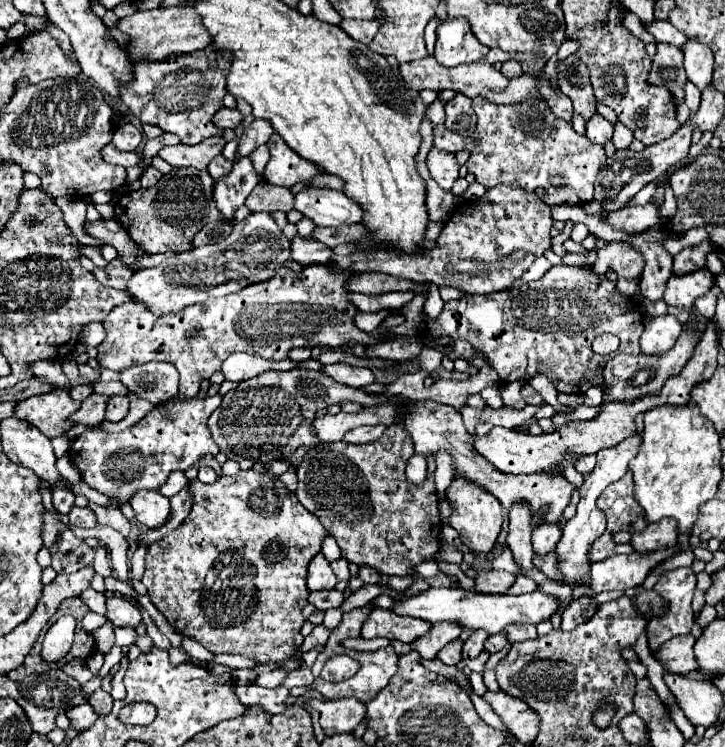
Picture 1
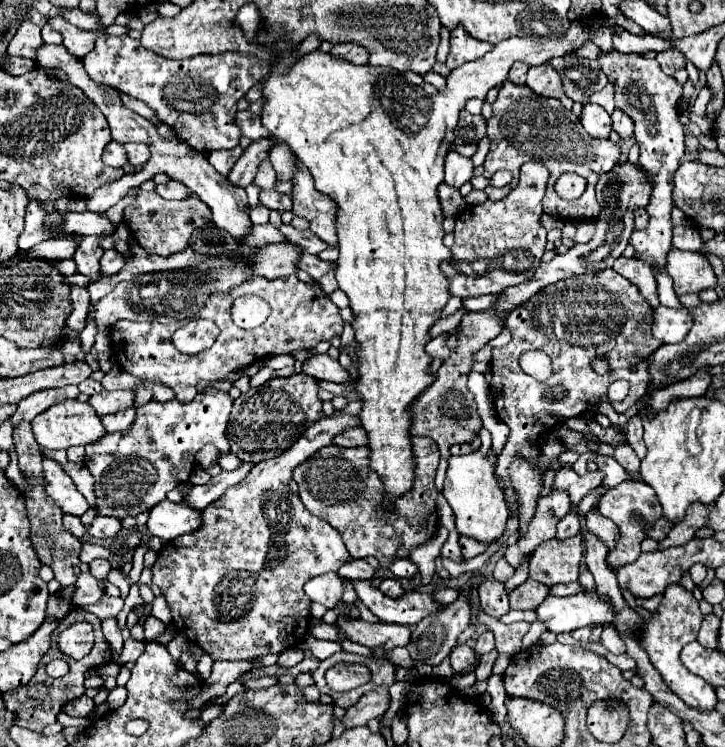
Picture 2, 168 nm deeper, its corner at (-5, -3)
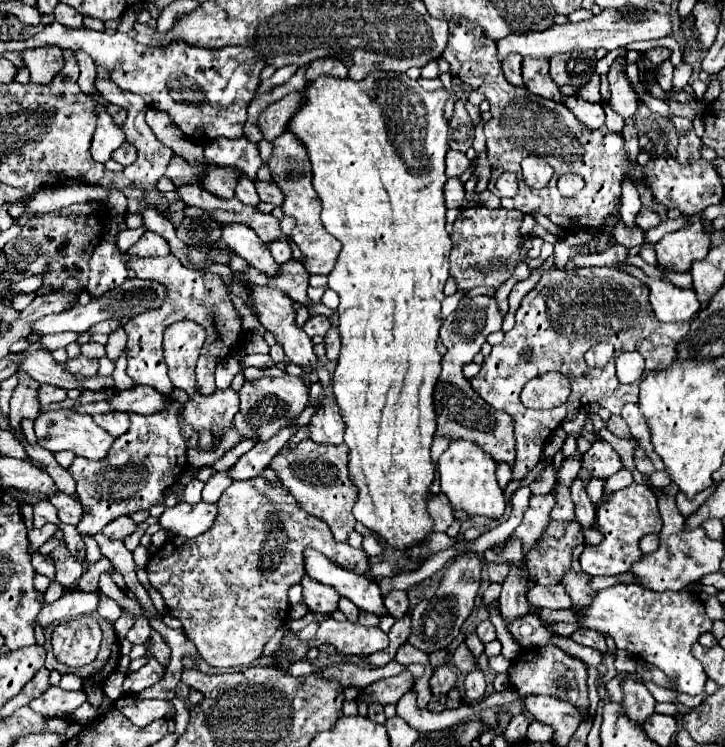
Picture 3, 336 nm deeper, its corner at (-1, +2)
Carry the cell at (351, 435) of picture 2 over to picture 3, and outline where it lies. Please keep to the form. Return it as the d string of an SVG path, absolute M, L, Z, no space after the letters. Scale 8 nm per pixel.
M322 398L322 402L318 404L316 414L310 418L308 424L308 432L310 432L310 440L318 442L318 444L342 444L344 442L344 420L338 412L334 398Z

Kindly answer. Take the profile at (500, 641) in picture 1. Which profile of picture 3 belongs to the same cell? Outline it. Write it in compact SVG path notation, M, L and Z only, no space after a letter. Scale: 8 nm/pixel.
M474 670L474 672L470 672L468 676L466 676L466 682L464 682L464 690L466 690L466 698L462 698L462 704L474 704L474 702L478 702L482 696L484 696L484 692L486 692L486 682L484 682L484 674L482 674L482 670Z

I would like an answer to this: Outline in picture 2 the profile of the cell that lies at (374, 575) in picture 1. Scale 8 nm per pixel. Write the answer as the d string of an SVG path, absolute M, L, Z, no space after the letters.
M382 579L382 583L380 583L380 587L378 587L384 595L388 595L388 597L400 597L400 595L404 595L404 589L400 587L400 583L396 581L396 579Z

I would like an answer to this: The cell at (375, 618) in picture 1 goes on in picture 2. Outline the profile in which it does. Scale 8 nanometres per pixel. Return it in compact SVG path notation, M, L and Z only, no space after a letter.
M344 615L338 617L338 627L346 631L346 637L350 641L356 641L366 647L406 647L410 641L410 627L396 625L396 623L366 623L362 619L356 621L344 621Z

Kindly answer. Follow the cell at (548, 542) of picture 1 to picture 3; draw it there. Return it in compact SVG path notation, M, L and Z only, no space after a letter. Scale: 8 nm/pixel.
M554 486L556 492L556 504L550 512L552 520L562 520L562 522L572 522L574 520L574 504L572 504L572 498L570 498L570 488L560 488L560 486Z

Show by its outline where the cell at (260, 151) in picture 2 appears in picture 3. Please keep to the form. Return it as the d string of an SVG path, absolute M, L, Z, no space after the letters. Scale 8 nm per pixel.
M214 168L204 174L204 188L212 192L214 196L228 200L234 198L234 188L236 188L236 168Z

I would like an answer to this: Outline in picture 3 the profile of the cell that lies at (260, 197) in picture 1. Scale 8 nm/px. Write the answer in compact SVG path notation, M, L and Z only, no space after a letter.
M256 180L256 190L258 190L258 196L262 202L270 202L274 206L282 206L282 192L278 190L278 186L274 182L260 182Z

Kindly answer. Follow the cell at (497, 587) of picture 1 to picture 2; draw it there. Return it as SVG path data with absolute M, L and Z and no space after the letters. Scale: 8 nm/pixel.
M526 579L522 585L518 585L516 589L512 589L508 593L510 597L510 607L512 609L536 609L536 605L540 605L540 601L548 595L548 587L540 585L538 581Z

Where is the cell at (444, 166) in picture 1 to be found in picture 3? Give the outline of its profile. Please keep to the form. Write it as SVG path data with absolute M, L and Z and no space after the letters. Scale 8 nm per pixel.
M448 150L448 154L446 154L446 176L448 178L460 176L468 166L470 166L470 160L466 158L464 152Z

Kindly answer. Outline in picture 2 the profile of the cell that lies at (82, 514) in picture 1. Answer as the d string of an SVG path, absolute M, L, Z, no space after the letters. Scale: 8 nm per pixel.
M94 517L92 525L88 527L88 533L92 537L114 537L122 529L122 523L114 517Z

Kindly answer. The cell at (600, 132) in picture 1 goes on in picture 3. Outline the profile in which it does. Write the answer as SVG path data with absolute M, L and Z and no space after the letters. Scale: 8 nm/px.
M570 96L562 104L574 112L574 116L584 122L588 128L600 128L604 124L604 108L600 104L590 104L580 96Z

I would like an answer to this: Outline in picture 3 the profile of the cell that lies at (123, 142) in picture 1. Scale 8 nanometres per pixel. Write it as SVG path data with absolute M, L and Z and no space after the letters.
M124 142L114 154L112 154L112 160L116 160L118 164L122 166L128 166L136 160L136 148L130 144L130 142Z

